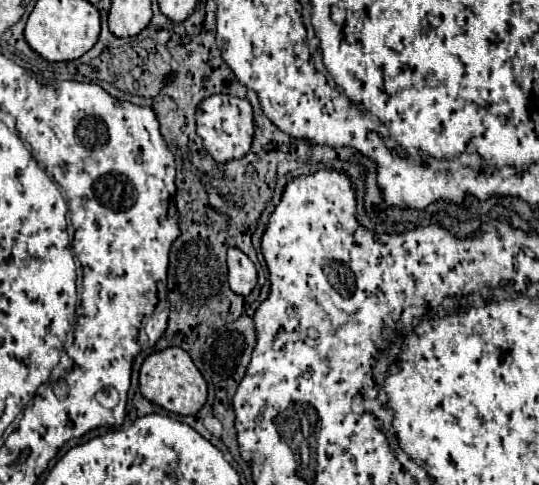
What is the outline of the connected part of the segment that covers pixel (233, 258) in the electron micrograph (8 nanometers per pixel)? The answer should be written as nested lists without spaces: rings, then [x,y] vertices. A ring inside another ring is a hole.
[[[229,248],[227,266],[229,266],[229,286],[231,286],[231,290],[235,294],[249,296],[251,290],[257,286],[255,264],[239,248]]]

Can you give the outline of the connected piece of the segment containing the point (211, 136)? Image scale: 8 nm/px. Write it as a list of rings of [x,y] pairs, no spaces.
[[[227,94],[205,98],[196,109],[196,132],[203,140],[203,148],[217,164],[243,158],[251,150],[253,138],[253,112],[249,100]]]

